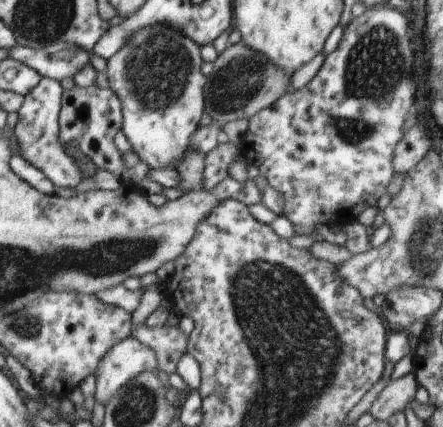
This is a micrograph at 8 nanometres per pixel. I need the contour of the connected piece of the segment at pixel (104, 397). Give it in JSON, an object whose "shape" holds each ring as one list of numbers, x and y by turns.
{"shape":[[132,337,115,346,98,368,94,392,96,402,106,406,114,396,118,396,118,392,145,372,154,372,162,382,168,381,168,375,160,371,156,356,153,349,146,348]]}

